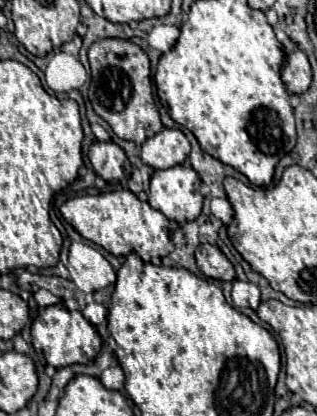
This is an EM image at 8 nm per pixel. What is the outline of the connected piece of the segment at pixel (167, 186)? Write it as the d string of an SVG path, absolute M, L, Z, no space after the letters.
M190 164L156 170L147 194L154 210L162 210L166 218L178 224L196 220L202 212L204 197L200 194L200 176Z

